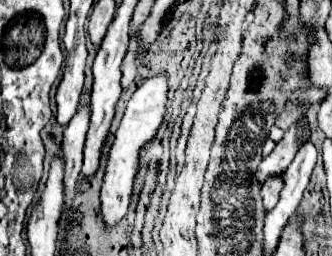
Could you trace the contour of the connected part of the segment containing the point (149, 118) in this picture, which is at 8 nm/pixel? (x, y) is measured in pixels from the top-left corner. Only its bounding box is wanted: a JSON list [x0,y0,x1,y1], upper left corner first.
[101,73,169,225]

